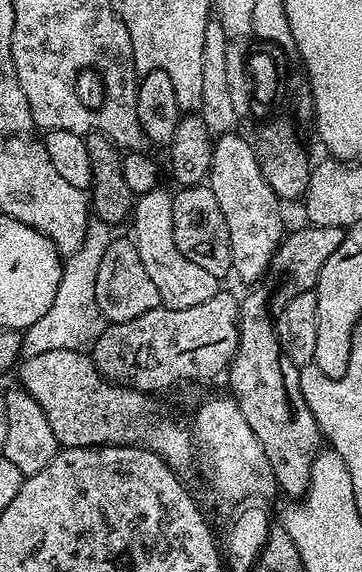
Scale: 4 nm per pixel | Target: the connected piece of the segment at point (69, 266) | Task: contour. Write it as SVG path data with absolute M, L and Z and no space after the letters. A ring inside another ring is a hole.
M93 220L86 229L85 239L76 252L70 253L63 262L62 280L57 285L56 298L44 315L23 332L22 352L27 358L47 351L80 350L91 348L108 324L99 304L96 303L96 274L106 246L112 239L111 229L105 222Z

